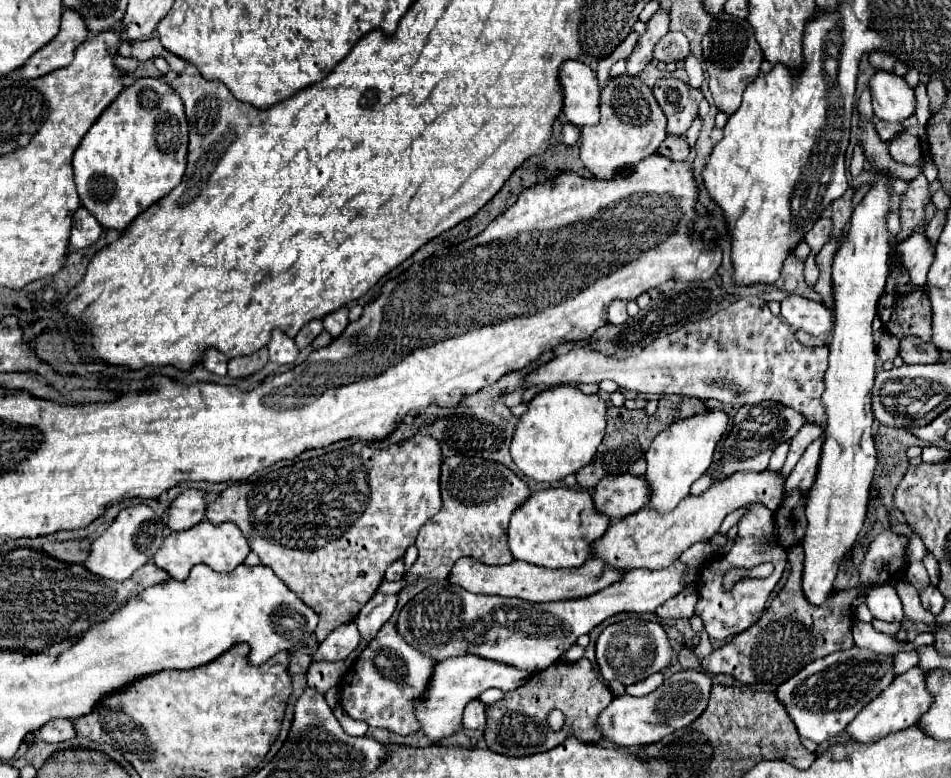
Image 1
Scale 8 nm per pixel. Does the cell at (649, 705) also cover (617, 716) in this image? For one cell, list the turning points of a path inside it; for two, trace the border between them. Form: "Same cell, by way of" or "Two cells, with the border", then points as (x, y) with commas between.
Same cell, by way of (619, 720)

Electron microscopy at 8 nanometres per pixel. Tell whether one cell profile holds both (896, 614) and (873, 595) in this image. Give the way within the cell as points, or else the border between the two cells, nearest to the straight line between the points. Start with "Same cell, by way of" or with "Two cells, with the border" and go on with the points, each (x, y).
Same cell, by way of (885, 599)

